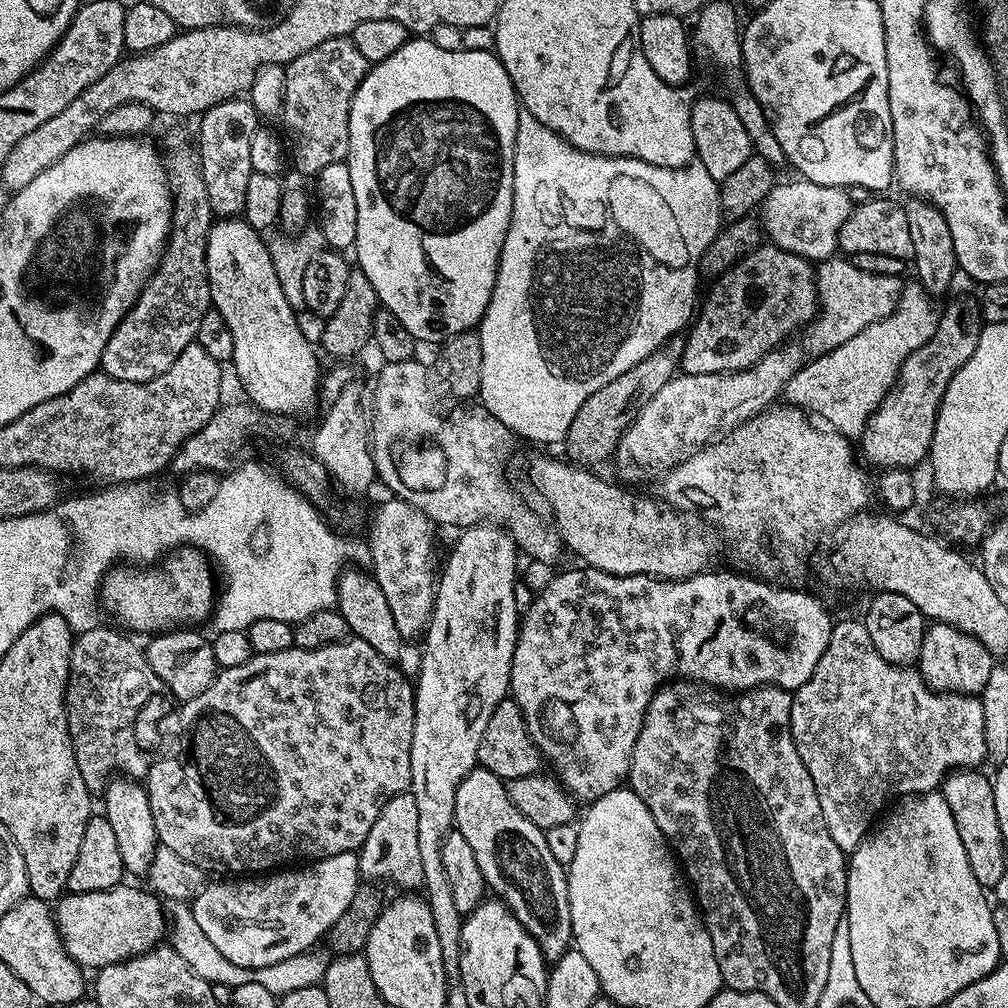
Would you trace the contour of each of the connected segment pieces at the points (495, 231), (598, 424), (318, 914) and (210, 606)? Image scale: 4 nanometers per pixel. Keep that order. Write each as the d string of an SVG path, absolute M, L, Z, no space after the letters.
M409 38L398 50L394 50L394 54L390 54L390 58L386 58L382 63L369 67L367 74L362 78L362 82L354 94L354 102L350 106L350 146L348 147L346 163L350 170L350 182L354 186L354 202L358 206L358 234L356 235L354 253L356 252L356 260L360 263L357 264L359 271L364 272L366 278L370 278L370 286L374 286L377 301L387 311L392 312L394 318L398 318L398 322L402 322L402 326L406 326L406 330L410 330L410 334L417 342L429 340L430 343L439 345L441 342L449 340L454 334L473 331L479 325L482 317L484 317L484 311L490 302L490 294L494 290L494 282L496 281L496 271L500 265L502 242L506 238L506 230L510 226L510 218L512 217L514 142L518 134L518 118L522 111L522 105L520 99L516 97L514 86L510 82L510 74L506 74L506 66L502 66L502 62L497 58L495 51L488 50L488 52L483 52L480 48L468 48L465 52L455 52L452 48L443 48L442 45L435 44L434 41L428 39L432 38Z
M673 338L654 350L654 354L642 358L636 366L614 378L613 382L606 383L602 389L590 394L579 407L565 436L564 447L566 446L569 456L567 459L575 465L587 468L595 467L594 464L606 459L609 461L615 453L621 434L632 424L642 406L650 402L650 398L654 398L654 394L658 394L658 390L662 390L662 386L666 386L666 382L677 375L683 349L683 339Z
M356 852L334 854L325 860L314 860L291 870L276 870L271 874L256 874L251 878L228 878L225 884L205 883L204 889L191 901L194 919L203 933L235 966L268 967L292 955L309 951L332 931L334 922L346 914L356 889L361 887L360 857Z
M180 546L163 557L164 568L157 572L135 572L132 566L116 566L104 577L98 593L99 603L108 612L128 616L134 631L161 634L181 627L183 620L196 626L199 620L213 615L218 584L212 581L214 568L203 551L192 546Z

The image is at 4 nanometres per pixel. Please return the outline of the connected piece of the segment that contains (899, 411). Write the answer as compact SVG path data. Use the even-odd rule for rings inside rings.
M975 299L952 300L942 308L936 322L936 333L904 359L895 384L886 398L882 398L876 411L868 417L868 427L858 437L858 448L862 456L864 451L865 461L868 459L870 463L877 464L877 469L880 470L912 470L915 469L915 464L920 464L923 460L925 463L932 450L936 415L946 394L946 386L964 365L966 358L974 354L981 327L980 305Z

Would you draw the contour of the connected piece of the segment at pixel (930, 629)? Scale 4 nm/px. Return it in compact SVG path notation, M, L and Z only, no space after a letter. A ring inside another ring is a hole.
M929 623L924 630L922 650L918 661L921 678L936 692L957 692L963 696L974 696L984 691L990 679L994 657L978 638L966 634L949 624Z

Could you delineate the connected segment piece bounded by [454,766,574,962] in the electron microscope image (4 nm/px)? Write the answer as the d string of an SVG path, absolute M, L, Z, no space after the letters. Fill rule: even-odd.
M479 766L470 770L470 774L466 774L466 778L462 778L458 786L458 794L454 797L454 828L462 834L462 838L466 838L467 844L474 850L478 870L482 870L482 878L491 895L501 900L514 914L514 918L522 922L530 938L534 938L534 942L540 947L545 961L555 962L562 958L562 954L566 954L574 944L568 878L565 865L560 864L554 854L550 854L550 846L546 846L545 829L534 826L530 818L522 818L522 814L514 810L514 802L510 802L505 781Z

